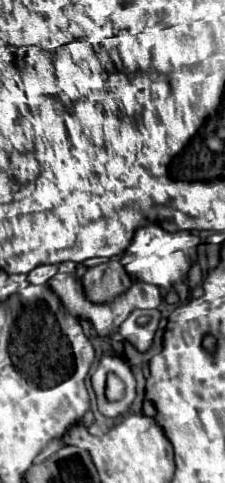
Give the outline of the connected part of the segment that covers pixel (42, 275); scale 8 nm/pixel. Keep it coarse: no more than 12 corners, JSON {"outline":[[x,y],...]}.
{"outline":[[40,265],[28,273],[32,285],[46,285],[56,265]]}

